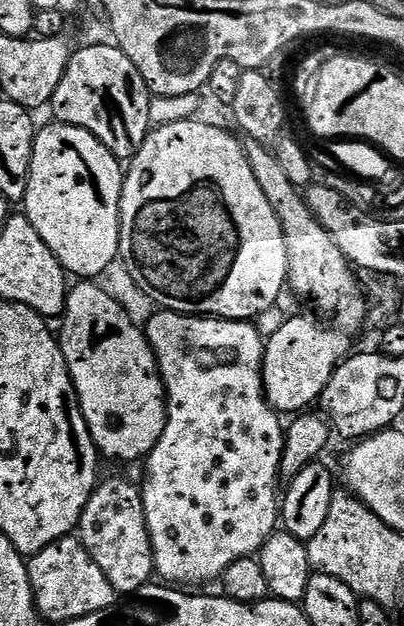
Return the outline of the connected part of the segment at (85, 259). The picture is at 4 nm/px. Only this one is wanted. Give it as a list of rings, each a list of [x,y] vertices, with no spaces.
[[[50,125],[36,133],[29,188],[21,206],[64,271],[79,280],[95,280],[119,258],[125,170],[97,136],[76,126]]]

